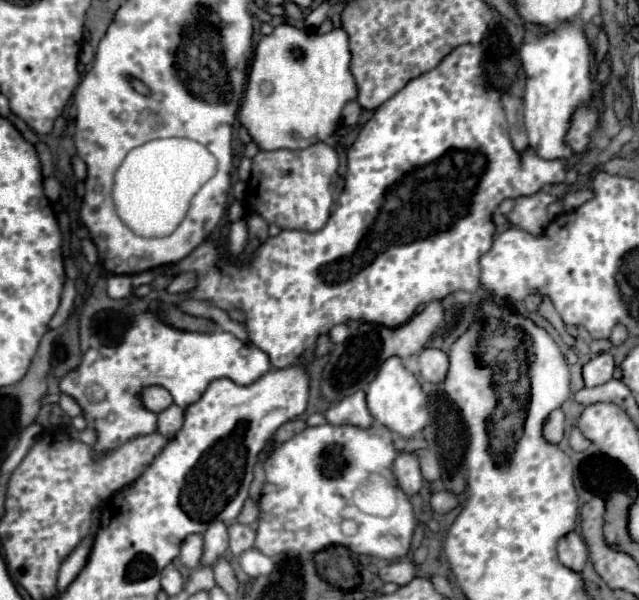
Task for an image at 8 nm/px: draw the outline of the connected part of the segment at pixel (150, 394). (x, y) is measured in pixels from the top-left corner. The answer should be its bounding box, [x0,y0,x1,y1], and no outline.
[142,385,174,413]

